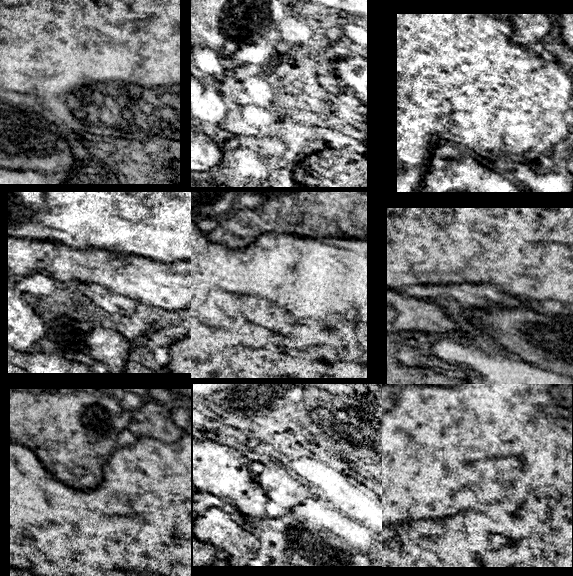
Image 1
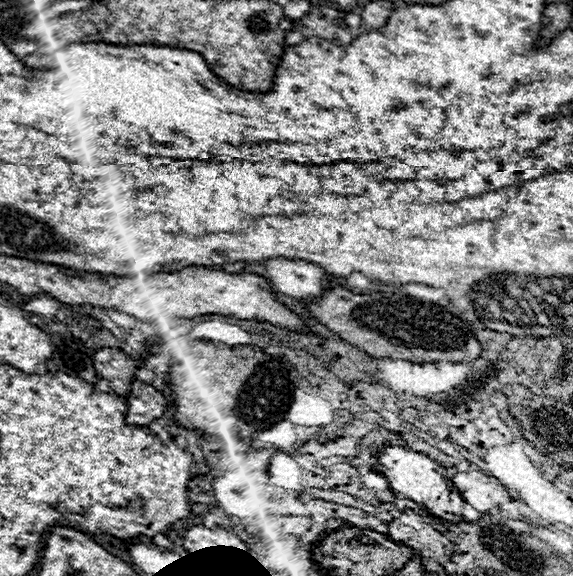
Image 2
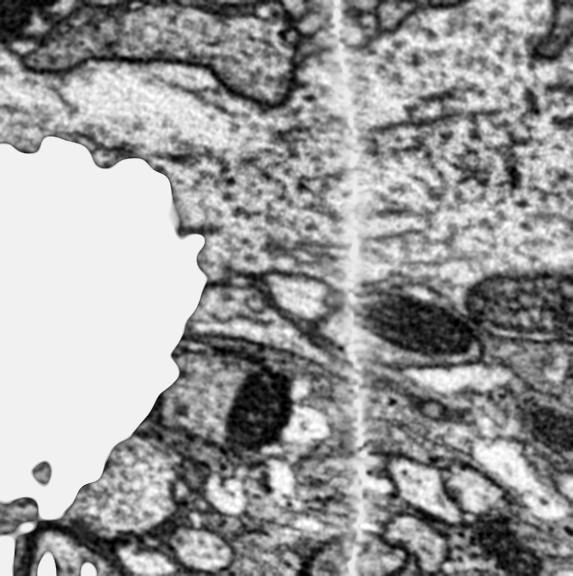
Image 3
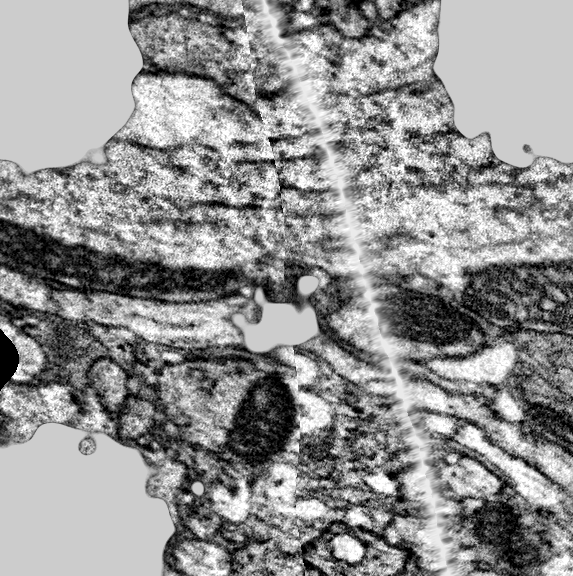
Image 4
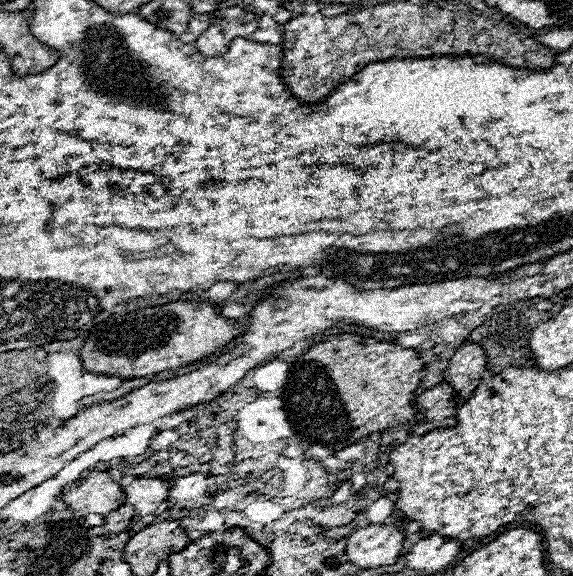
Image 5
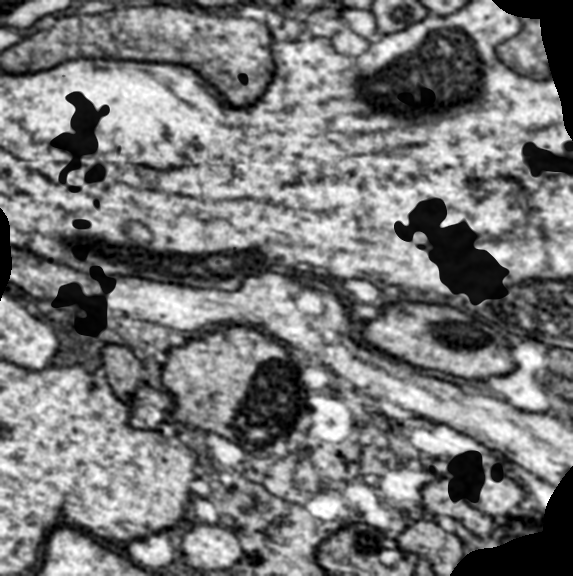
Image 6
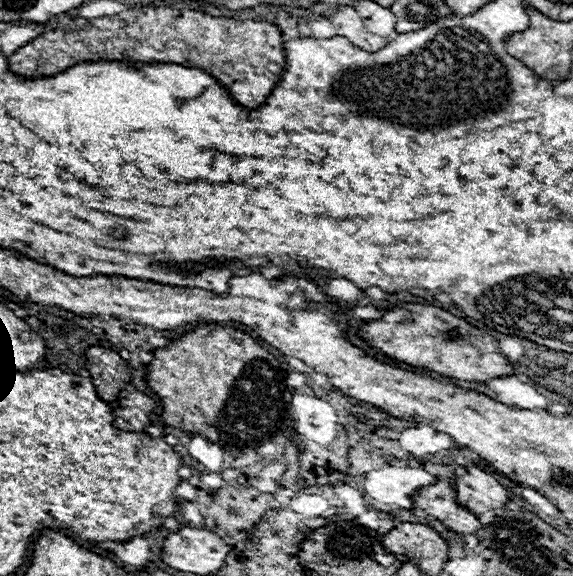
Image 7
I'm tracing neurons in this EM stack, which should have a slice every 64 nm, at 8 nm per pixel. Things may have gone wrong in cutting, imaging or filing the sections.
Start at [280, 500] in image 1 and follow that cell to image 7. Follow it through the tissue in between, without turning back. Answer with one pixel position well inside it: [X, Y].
[478, 492]

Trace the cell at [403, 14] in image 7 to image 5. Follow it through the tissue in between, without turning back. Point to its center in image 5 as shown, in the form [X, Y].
[168, 11]

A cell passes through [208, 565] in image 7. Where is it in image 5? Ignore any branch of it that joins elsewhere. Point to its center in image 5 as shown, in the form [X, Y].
[373, 547]

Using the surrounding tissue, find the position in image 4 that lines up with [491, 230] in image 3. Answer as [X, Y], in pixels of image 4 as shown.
[488, 220]

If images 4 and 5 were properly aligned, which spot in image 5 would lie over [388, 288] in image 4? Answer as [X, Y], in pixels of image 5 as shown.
[179, 304]

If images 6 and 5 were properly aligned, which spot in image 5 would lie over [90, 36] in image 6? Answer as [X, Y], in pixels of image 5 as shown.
[467, 35]

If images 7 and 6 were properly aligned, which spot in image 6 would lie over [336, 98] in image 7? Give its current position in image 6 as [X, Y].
[321, 99]

